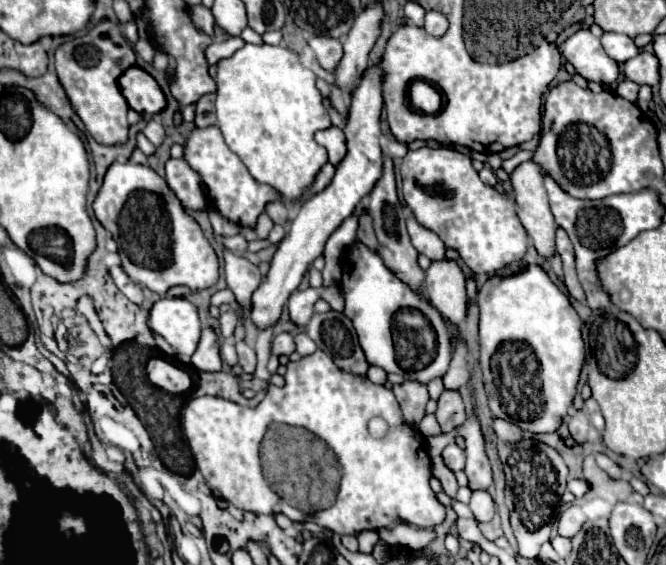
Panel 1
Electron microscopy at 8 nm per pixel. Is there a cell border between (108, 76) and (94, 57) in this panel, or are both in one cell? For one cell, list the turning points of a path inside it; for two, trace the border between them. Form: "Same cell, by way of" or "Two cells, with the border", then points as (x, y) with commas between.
Same cell, by way of (102, 65), (104, 57)

